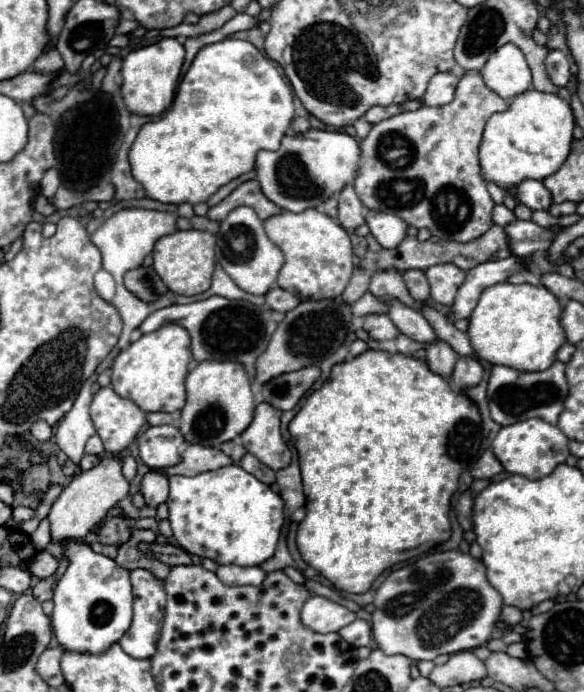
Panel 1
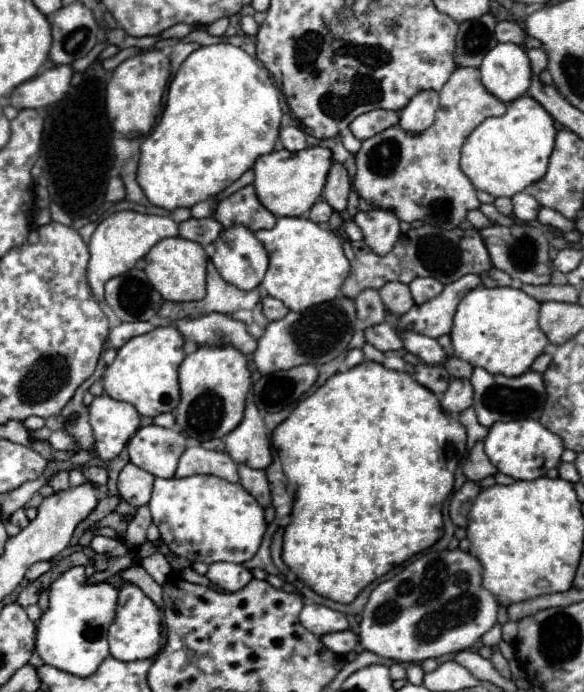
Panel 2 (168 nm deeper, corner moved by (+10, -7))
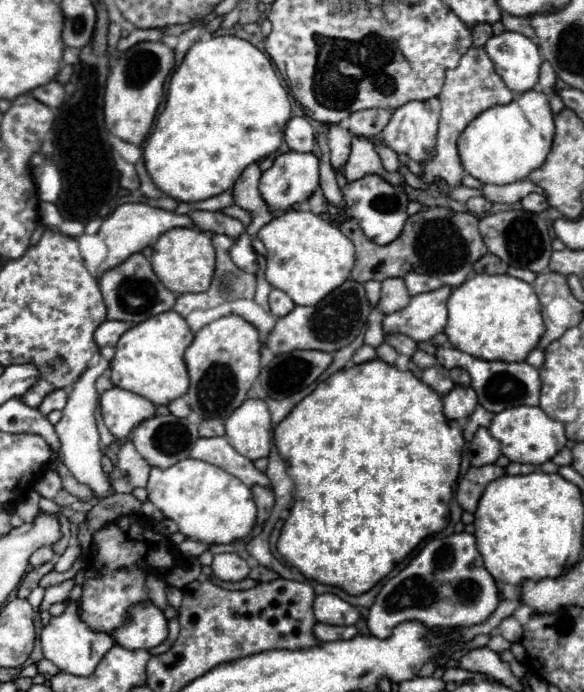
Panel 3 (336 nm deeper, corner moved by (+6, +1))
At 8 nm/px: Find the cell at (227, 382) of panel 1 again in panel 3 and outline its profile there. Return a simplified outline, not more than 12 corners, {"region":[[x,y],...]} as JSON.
{"region":[[238,314],[186,348],[188,404],[226,420],[260,374],[262,338]]}

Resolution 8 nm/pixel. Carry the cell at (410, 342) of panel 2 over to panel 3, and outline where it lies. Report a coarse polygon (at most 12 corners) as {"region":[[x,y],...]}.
{"region":[[436,350],[444,368],[464,368],[488,412],[538,406],[540,376],[528,362],[480,360]]}

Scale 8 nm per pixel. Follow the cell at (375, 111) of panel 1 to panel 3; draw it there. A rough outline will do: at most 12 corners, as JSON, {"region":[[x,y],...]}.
{"region":[[384,108],[352,112],[348,128],[372,138],[384,130],[392,112]]}

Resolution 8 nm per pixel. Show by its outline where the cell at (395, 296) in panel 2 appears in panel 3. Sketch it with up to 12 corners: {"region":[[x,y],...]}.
{"region":[[402,278],[382,282],[378,310],[392,314],[408,306]]}

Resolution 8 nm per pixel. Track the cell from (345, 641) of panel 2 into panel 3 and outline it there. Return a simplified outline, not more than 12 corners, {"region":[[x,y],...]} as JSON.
{"region":[[316,624],[320,642],[350,640],[358,634],[354,626]]}

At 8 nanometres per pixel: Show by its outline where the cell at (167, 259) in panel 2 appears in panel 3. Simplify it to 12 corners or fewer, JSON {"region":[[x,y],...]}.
{"region":[[172,228],[150,258],[176,292],[206,292],[214,274],[212,238]]}

